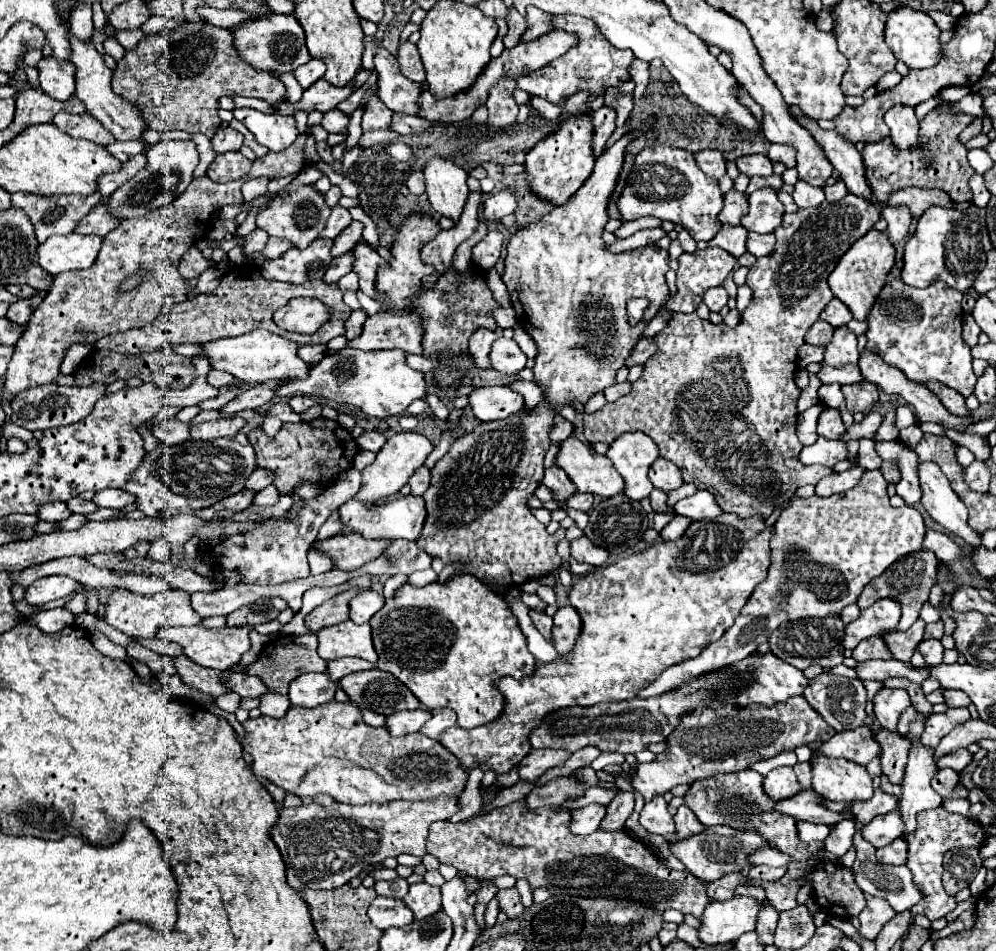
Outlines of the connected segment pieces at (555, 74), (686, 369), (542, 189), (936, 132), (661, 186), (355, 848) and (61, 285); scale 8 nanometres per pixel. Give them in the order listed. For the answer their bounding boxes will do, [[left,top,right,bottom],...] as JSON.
[[518,17,634,103],[584,195,880,517],[526,111,596,205],[862,111,974,203],[618,147,722,241],[272,799,458,891],[4,177,246,399]]

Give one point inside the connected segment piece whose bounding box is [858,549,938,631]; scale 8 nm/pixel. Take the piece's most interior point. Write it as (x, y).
(908, 581)

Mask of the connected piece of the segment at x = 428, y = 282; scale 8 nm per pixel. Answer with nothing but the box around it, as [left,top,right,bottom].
[422,191,484,289]

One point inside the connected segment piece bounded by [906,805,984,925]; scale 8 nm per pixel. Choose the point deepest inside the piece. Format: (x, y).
(938, 831)

